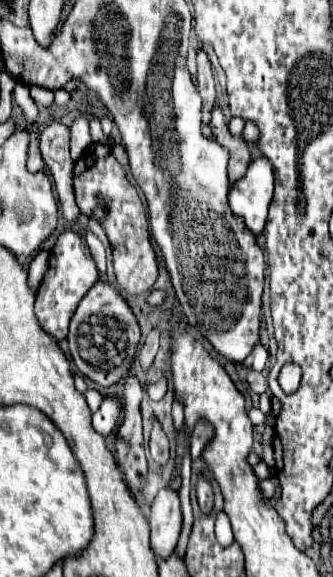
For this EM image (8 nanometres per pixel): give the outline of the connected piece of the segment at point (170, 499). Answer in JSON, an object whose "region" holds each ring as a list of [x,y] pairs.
{"region":[[[171,486],[159,490],[159,494],[155,496],[149,512],[149,526],[151,526],[151,546],[157,558],[167,558],[177,546],[183,526],[179,492],[173,490]]]}

